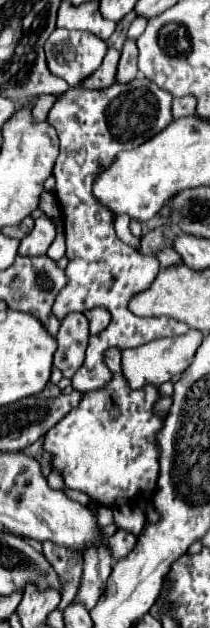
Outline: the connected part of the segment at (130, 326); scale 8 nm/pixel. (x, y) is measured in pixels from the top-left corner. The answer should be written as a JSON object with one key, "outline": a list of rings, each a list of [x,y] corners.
{"outline":[[[136,77],[130,83],[114,83],[100,91],[72,87],[62,93],[48,113],[48,123],[58,129],[60,155],[54,165],[56,199],[62,209],[66,235],[66,287],[58,293],[52,313],[62,319],[70,311],[86,311],[104,307],[110,311],[110,325],[89,338],[82,366],[73,376],[72,385],[78,391],[96,391],[112,381],[110,369],[102,363],[102,353],[116,345],[120,349],[140,347],[154,339],[184,335],[190,327],[170,317],[136,317],[128,309],[128,299],[146,289],[160,271],[156,257],[142,255],[134,247],[122,243],[114,233],[114,213],[98,203],[92,193],[94,179],[104,173],[120,151],[134,149],[162,131],[170,121],[172,95],[154,85],[146,77]]]}

